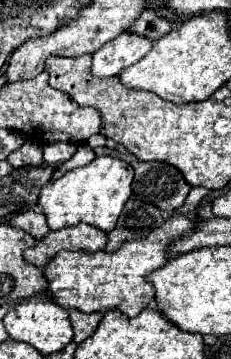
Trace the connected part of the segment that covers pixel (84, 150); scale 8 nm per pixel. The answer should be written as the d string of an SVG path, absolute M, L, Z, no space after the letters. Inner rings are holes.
M87 143L78 145L74 156L56 169L56 172L52 175L51 181L60 178L60 176L63 176L66 172L74 168L89 164L95 157L96 155L93 149Z

